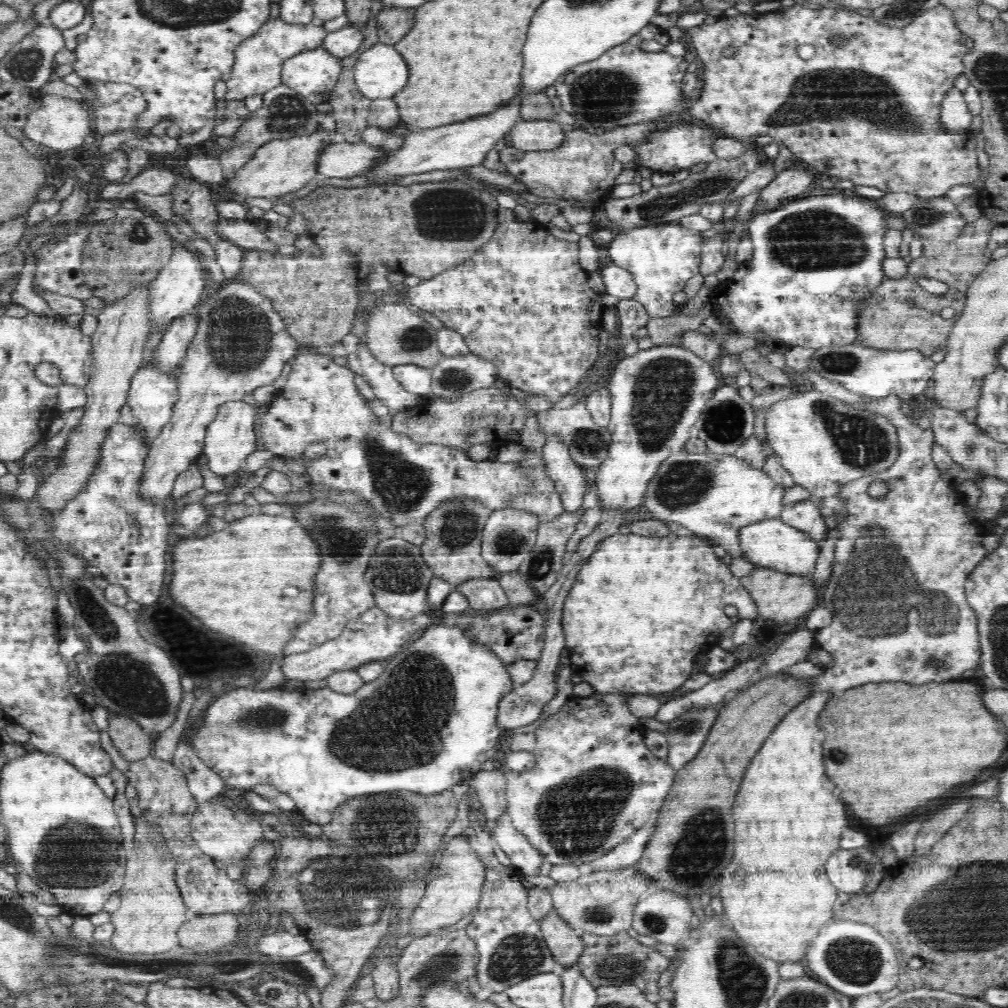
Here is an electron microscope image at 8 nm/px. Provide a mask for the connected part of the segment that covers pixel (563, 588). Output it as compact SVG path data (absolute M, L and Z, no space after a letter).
M608 509L604 511L604 517L601 519L600 524L596 526L586 538L583 538L577 546L577 549L570 555L565 565L559 570L558 580L550 586L550 588L543 594L542 602L546 604L547 616L545 620L545 642L540 662L536 666L534 676L524 684L514 683L514 688L510 694L506 694L500 704L498 704L498 727L502 727L505 731L520 726L532 724L535 720L540 718L544 710L544 706L556 696L556 675L560 670L560 652L565 648L564 629L562 629L562 613L564 613L564 604L566 596L570 592L576 576L580 572L582 565L590 558L590 555L596 550L599 542L604 538L608 538L613 534L618 533L620 526L628 524L626 521L626 509Z

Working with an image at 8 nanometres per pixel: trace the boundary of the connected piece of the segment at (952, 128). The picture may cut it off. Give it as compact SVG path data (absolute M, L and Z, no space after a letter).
M958 87L946 91L941 102L940 114L941 126L944 130L951 133L968 133L972 125L972 116L963 92Z

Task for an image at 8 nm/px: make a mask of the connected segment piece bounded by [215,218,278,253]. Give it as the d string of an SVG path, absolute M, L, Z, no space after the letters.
M220 218L215 224L215 233L228 243L243 249L265 250L278 252L278 244L274 244L258 228L258 222L239 221Z

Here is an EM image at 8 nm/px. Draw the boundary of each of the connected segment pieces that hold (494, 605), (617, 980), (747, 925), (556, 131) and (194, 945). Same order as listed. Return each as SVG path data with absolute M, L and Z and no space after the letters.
M495 578L466 580L456 589L468 599L469 612L490 612L510 606L505 590Z
M627 931L617 932L614 936L584 933L581 935L581 940L585 945L584 952L574 966L594 985L594 988L620 987L623 984L629 984L645 992L645 998L653 1003L661 1000L657 982L662 972L672 964L671 959L662 956L652 947L639 944L635 935Z
M829 692L811 694L792 708L774 732L764 741L756 758L750 762L734 802L736 820L736 848L734 858L722 874L722 902L728 922L738 936L752 944L762 956L776 962L803 963L808 946L818 930L834 916L836 888L824 872L824 864L840 846L842 828L848 824L846 808L834 798L834 784L826 776L822 760L824 736L818 730L818 716L830 698Z
M522 120L508 133L512 146L524 152L554 150L567 135L561 124L556 124L556 120Z
M238 913L191 915L178 929L179 946L194 953L230 948L238 939Z

